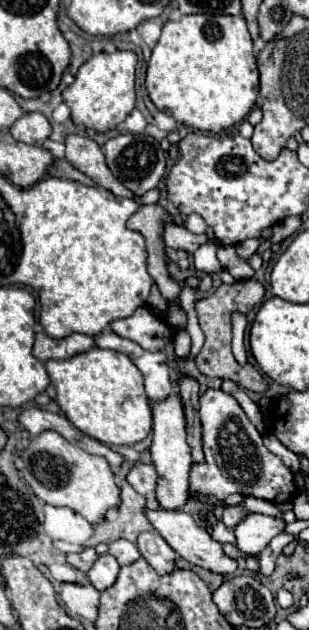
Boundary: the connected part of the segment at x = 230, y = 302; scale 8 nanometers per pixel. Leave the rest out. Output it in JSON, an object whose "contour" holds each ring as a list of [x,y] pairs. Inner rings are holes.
{"contour":[[[248,278],[248,280],[238,280],[234,284],[220,284],[216,288],[216,292],[210,294],[208,298],[196,300],[198,322],[200,322],[200,328],[206,336],[204,346],[202,346],[200,354],[196,356],[196,366],[202,374],[212,376],[212,378],[232,380],[238,386],[244,386],[246,390],[252,390],[252,392],[266,392],[268,390],[268,382],[264,382],[264,376],[252,364],[238,364],[232,354],[232,346],[230,346],[230,342],[232,342],[232,314],[234,312],[248,314],[250,310],[254,310],[254,306],[258,306],[262,302],[262,298],[264,298],[264,286],[256,278]]]}

